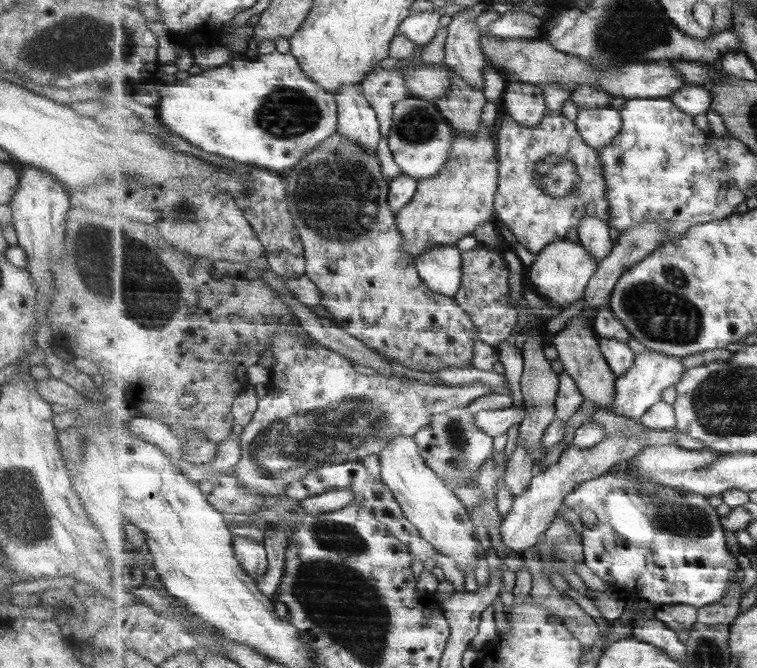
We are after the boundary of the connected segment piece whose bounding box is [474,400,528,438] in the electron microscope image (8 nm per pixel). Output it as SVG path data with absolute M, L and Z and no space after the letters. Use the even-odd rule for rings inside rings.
M517 400L514 406L504 409L480 410L474 414L474 424L485 434L493 438L505 435L509 426L521 424L524 416L528 413L528 407L522 400ZM522 406L522 410L517 409Z

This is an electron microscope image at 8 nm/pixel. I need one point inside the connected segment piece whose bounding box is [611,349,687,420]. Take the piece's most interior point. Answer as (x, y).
(643, 386)

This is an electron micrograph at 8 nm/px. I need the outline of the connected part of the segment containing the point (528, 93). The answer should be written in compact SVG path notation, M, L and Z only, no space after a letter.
M511 81L506 84L501 103L519 124L534 127L545 118L547 99L541 85Z

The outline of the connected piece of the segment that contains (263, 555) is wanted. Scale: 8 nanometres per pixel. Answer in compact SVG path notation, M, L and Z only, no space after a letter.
M234 536L234 549L244 569L254 578L261 578L268 573L268 551L264 543L257 543L243 536Z

